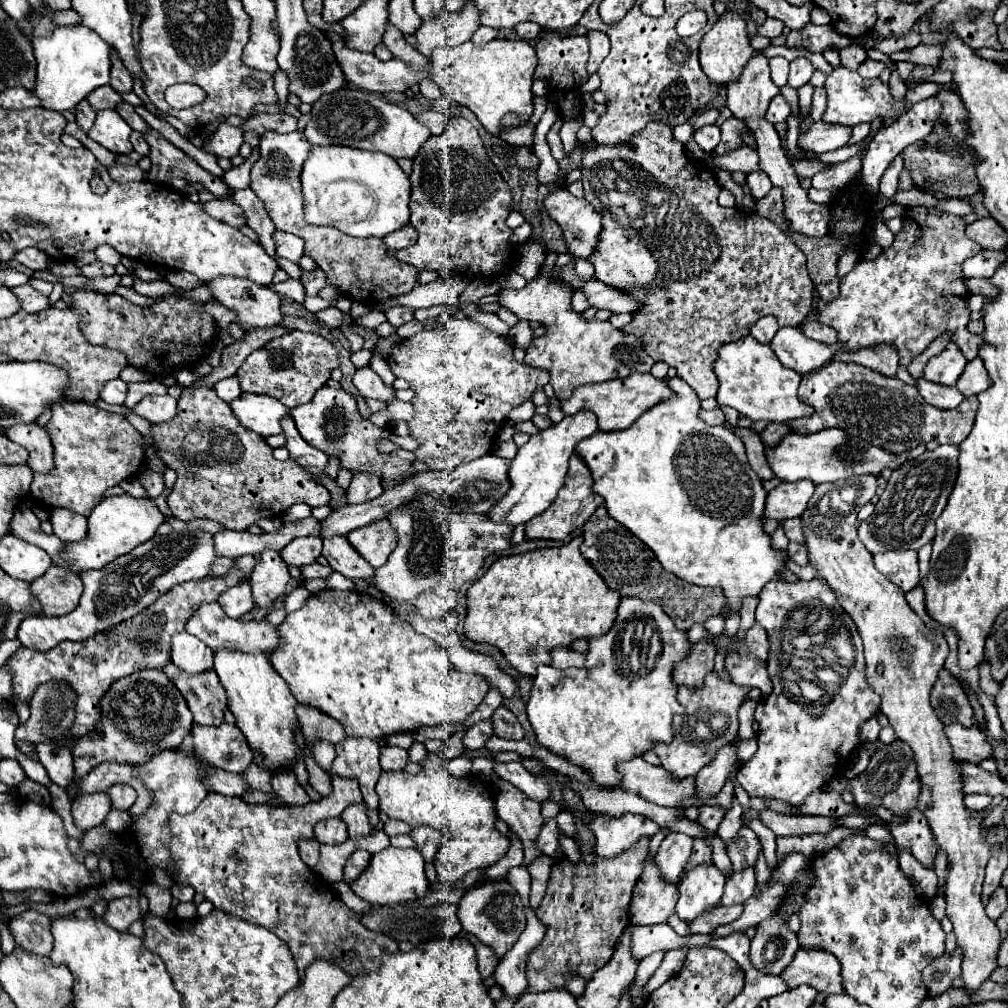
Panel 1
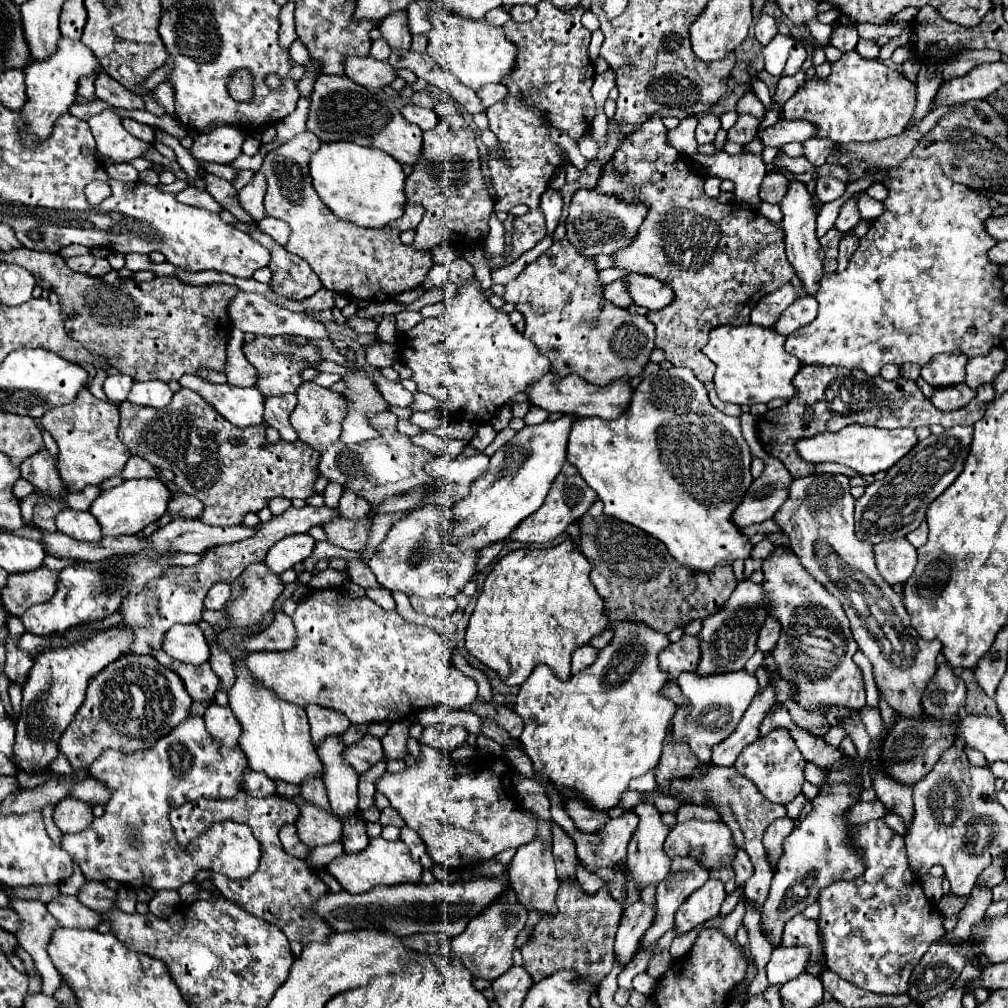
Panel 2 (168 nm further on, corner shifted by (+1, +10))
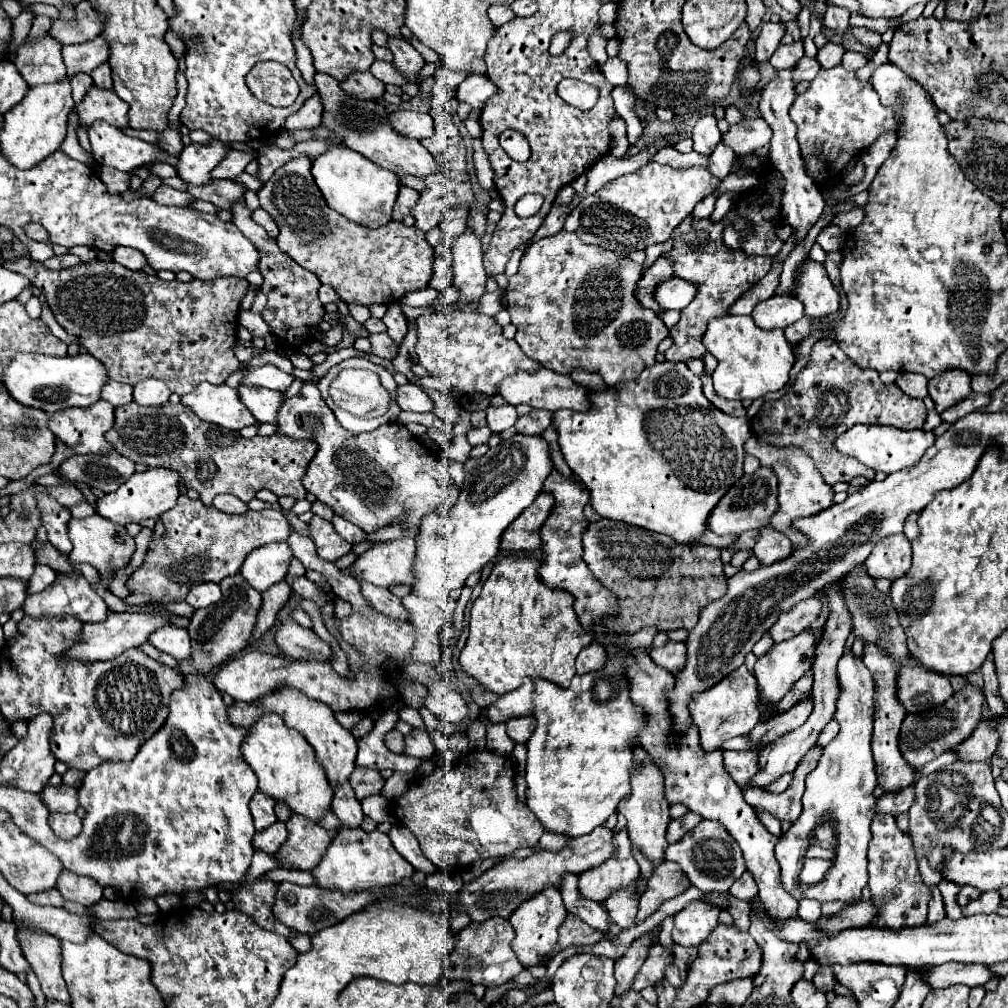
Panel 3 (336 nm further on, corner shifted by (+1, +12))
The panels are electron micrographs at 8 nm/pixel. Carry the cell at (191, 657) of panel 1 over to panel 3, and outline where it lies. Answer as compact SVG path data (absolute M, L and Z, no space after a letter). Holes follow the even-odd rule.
M171 625L161 627L155 633L151 633L149 643L155 649L175 659L187 659L187 655L191 655L191 643L189 643L187 629L181 629L181 627L171 627Z

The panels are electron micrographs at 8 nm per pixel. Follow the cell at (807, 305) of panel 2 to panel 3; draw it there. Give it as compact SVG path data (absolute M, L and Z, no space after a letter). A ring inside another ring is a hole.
M773 295L771 299L757 303L751 317L761 329L785 329L803 317L803 303L799 303L795 297Z

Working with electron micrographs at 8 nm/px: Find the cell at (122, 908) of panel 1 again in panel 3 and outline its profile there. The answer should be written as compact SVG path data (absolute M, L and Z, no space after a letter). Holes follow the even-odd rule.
M65 869L61 871L55 889L65 897L65 901L73 901L83 907L95 905L103 897L103 889L91 877L79 877Z

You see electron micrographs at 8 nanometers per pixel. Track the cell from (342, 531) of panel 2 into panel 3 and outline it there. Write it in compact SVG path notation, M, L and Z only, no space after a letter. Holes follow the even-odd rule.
M315 515L307 523L307 527L309 527L309 537L313 539L321 559L337 561L339 557L343 557L345 553L351 551L351 545L343 543L343 539L339 539L339 535L335 535L335 529L331 527L331 523L323 521L321 517Z

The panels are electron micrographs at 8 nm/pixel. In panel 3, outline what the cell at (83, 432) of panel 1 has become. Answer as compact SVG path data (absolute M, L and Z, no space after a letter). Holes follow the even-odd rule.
M103 399L85 409L55 411L49 419L49 429L65 445L73 447L75 453L107 453L111 445L105 441L105 433L113 427L113 411L111 403Z

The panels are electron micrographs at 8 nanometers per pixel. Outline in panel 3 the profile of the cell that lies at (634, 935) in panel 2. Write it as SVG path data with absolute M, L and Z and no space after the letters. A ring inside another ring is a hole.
M665 861L655 867L651 879L647 881L647 891L639 899L639 911L635 923L641 923L645 917L655 913L659 905L671 897L677 897L689 889L691 881L677 863Z

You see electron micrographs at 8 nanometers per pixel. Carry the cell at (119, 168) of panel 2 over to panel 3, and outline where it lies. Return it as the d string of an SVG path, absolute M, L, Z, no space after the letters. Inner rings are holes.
M101 167L99 169L99 179L105 183L107 187L107 193L111 195L121 195L129 189L129 177L127 173L121 173L121 171L113 171L109 167Z

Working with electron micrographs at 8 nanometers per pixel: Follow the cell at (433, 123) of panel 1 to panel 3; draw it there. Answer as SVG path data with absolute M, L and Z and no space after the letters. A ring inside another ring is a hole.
M395 111L389 115L389 125L409 139L425 139L433 133L431 117L417 111Z

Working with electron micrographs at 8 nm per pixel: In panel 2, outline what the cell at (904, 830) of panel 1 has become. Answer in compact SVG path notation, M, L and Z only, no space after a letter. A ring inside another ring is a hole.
M873 777L873 789L875 789L879 801L881 801L891 813L897 813L897 815L905 821L905 827L909 829L909 827L911 827L911 821L913 821L911 787L907 787L907 785L899 785L899 781L891 781L891 777Z

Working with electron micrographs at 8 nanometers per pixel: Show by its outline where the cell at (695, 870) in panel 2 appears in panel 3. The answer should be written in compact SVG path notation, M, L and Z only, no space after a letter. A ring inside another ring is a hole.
M651 933L641 935L637 941L633 941L633 945L629 947L629 951L625 953L625 957L621 957L615 963L615 979L617 979L617 987L615 987L615 997L621 999L631 991L633 985L633 977L639 971L643 959L647 957L647 947L651 947Z

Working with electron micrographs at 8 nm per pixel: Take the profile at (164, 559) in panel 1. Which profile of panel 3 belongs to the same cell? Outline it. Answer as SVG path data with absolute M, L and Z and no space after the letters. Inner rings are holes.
M57 575L45 591L27 597L23 611L31 617L39 617L43 613L75 615L83 623L103 621L107 617L105 601L91 589L85 577L73 581L69 575Z

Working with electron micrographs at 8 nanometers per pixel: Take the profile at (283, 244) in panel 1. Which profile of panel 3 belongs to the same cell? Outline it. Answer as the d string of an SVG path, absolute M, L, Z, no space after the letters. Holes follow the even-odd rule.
M257 209L257 211L253 211L253 213L251 213L251 219L253 219L257 225L261 225L261 227L263 227L263 229L269 233L269 237L277 237L279 229L277 229L275 221L271 219L271 215L269 215L267 211Z

